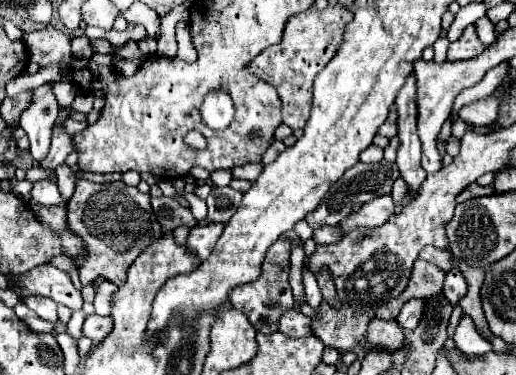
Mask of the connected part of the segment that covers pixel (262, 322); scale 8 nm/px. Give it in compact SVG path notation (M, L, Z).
M288 239L276 241L270 247L270 251L266 253L260 279L256 283L240 285L240 287L236 287L230 293L232 307L238 309L238 311L242 311L250 319L250 323L254 325L254 329L260 331L260 333L274 333L274 331L278 331L278 319L280 319L282 311L286 311L286 307L294 307L292 289L290 289L290 283L288 283L290 253L292 253L292 243Z

